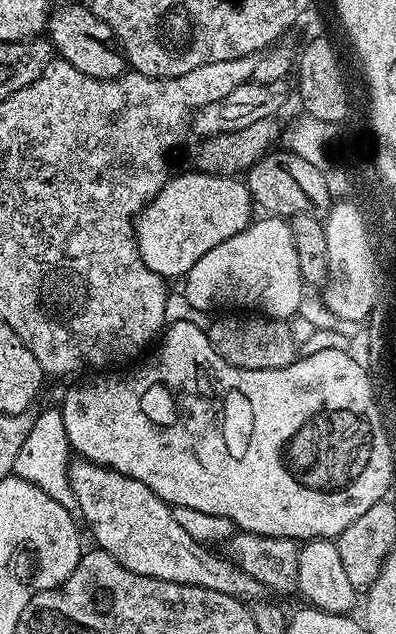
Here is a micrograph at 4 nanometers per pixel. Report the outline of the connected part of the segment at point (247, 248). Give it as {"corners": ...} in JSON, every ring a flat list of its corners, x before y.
{"corners":[[257,217,247,229,227,237,215,249,203,253,195,265,183,276,183,292,195,308,212,312,212,307,246,307,249,313,260,313,271,319,292,320,298,314,303,296,303,284,299,273,299,257,295,253,295,237,291,237,288,222,281,217]]}

